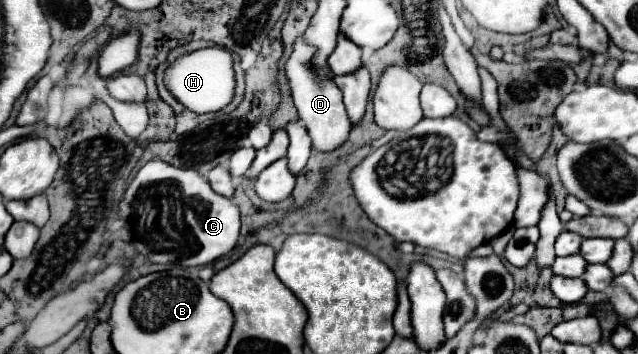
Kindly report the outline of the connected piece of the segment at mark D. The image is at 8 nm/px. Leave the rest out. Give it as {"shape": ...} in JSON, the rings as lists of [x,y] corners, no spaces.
{"shape":[[[303,37],[295,39],[293,53],[285,63],[285,77],[289,81],[289,89],[291,89],[295,107],[299,111],[299,119],[301,119],[303,127],[309,131],[309,137],[313,139],[313,147],[319,151],[333,151],[347,139],[347,135],[351,131],[351,121],[347,117],[343,97],[341,97],[335,81],[329,77],[321,77],[315,71],[315,67],[311,65],[315,51],[317,49],[313,45],[309,45]]]}

